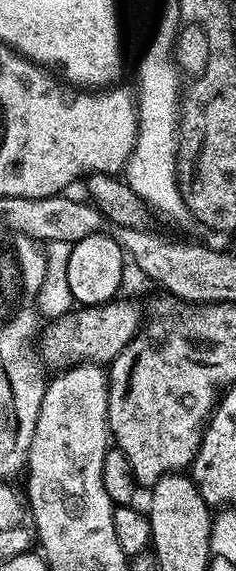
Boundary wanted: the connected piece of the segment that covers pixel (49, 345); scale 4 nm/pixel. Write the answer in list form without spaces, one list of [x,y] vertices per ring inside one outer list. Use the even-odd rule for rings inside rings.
[[[116,299],[109,304],[79,306],[44,323],[37,337],[37,351],[44,365],[51,370],[62,370],[84,362],[110,365],[130,340],[139,335],[145,320],[144,309],[142,312],[133,301],[123,299]]]

